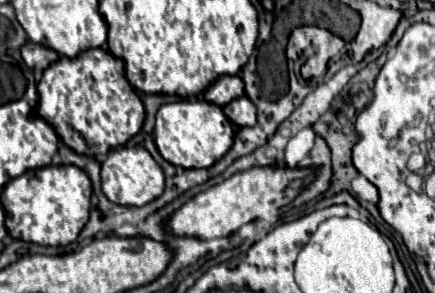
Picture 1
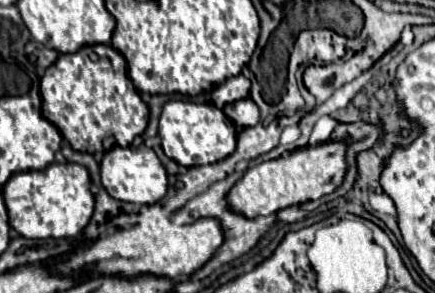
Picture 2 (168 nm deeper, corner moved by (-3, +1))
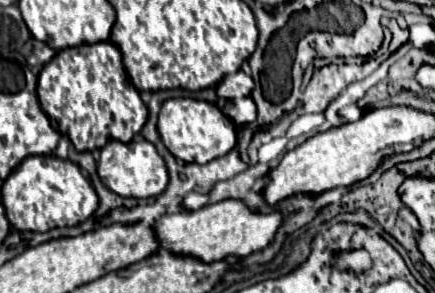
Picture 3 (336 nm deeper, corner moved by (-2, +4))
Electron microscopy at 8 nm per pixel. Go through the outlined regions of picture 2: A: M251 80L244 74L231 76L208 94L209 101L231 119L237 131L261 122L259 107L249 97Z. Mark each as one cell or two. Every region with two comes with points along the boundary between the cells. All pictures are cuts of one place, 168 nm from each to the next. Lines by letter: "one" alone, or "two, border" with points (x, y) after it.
A: two, border (248, 97), (228, 102), (221, 107)

